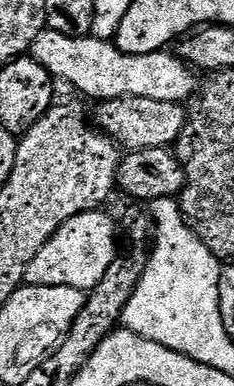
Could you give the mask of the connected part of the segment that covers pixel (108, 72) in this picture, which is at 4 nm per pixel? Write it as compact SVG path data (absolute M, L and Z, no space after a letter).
M47 28L39 33L34 41L32 56L40 62L51 78L67 81L74 89L79 89L86 97L91 97L94 103L112 99L124 99L126 96L147 97L154 101L184 103L193 98L198 89L198 79L195 72L173 52L158 50L152 53L125 53L118 49L113 40L101 41L95 35L85 37L69 37L63 33L57 33L54 29Z

